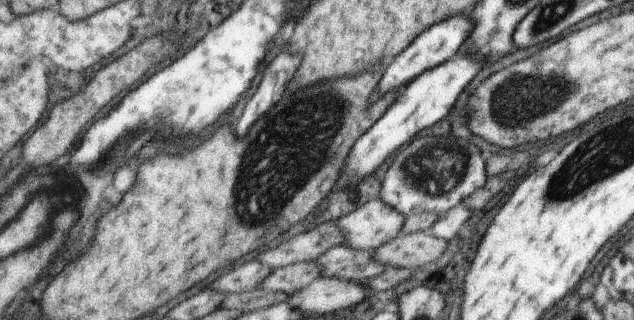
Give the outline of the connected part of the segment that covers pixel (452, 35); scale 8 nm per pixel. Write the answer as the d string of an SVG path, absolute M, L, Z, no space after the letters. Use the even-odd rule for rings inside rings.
M456 16L456 18L450 18L438 26L432 26L430 30L422 32L402 54L396 56L396 60L386 68L384 76L381 76L382 80L379 80L379 83L376 85L374 94L370 96L370 105L373 105L381 96L384 96L390 91L400 91L404 86L410 83L410 80L414 80L416 76L420 76L422 72L442 64L444 60L450 60L458 50L460 46L464 44L464 40L468 38L472 30L472 22L464 16ZM378 94L378 96L376 96Z

